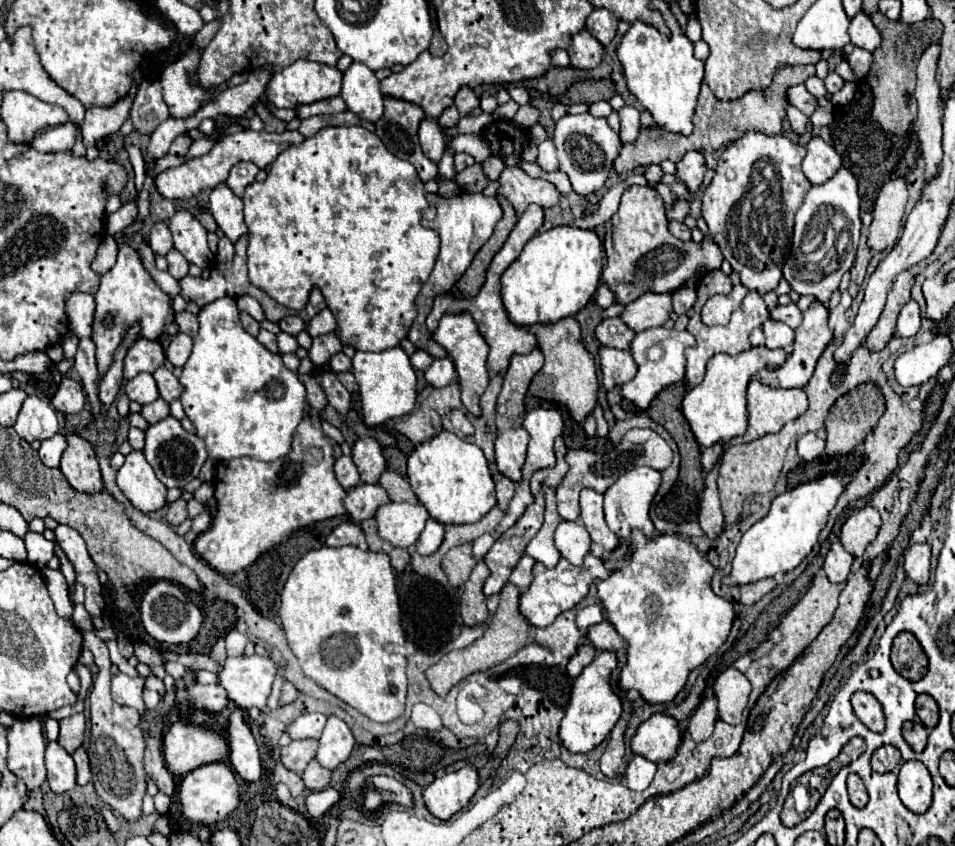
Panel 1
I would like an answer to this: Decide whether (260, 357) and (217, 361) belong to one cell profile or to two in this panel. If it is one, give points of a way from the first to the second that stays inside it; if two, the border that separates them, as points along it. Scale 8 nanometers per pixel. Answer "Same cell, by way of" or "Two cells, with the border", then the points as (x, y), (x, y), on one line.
Same cell, by way of (239, 362)

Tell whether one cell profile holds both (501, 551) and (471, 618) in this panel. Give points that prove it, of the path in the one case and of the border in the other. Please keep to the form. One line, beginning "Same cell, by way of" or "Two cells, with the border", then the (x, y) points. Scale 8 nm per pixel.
Two cells, with the border (483, 560), (486, 563), (488, 570), (490, 570), (490, 577), (486, 580), (486, 583), (483, 587), (484, 594), (487, 597)

